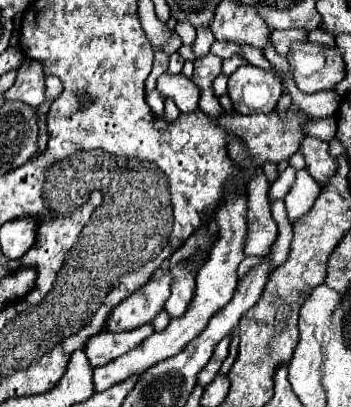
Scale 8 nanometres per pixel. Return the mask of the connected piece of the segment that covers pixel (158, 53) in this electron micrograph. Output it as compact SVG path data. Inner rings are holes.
M156 49L156 51L154 51L154 69L152 69L152 73L148 75L148 79L146 79L146 87L144 87L146 93L154 91L156 79L158 79L162 73L168 71L168 59L170 59L170 55L168 55L164 49Z

